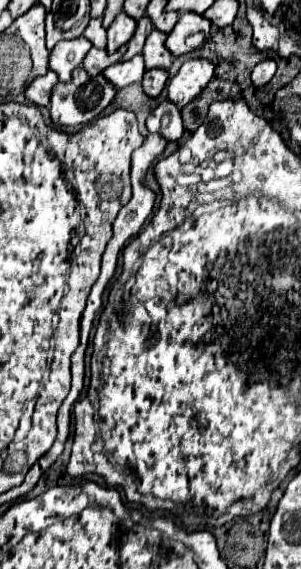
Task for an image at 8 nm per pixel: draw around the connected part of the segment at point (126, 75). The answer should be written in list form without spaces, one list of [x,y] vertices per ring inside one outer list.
[[[138,54],[138,56],[134,56],[134,58],[128,60],[128,62],[118,62],[118,64],[110,66],[110,68],[106,68],[102,74],[106,76],[106,80],[108,80],[110,84],[114,84],[116,90],[120,90],[120,88],[126,88],[126,86],[130,86],[130,84],[142,80],[144,60],[142,60],[142,56]]]

